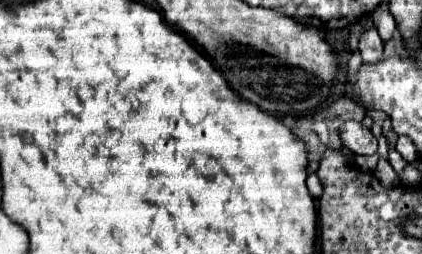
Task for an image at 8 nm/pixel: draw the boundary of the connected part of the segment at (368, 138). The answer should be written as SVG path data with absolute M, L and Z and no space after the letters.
M345 121L339 127L339 137L345 149L353 155L373 155L377 151L377 139L373 137L371 129L363 127L359 121Z

